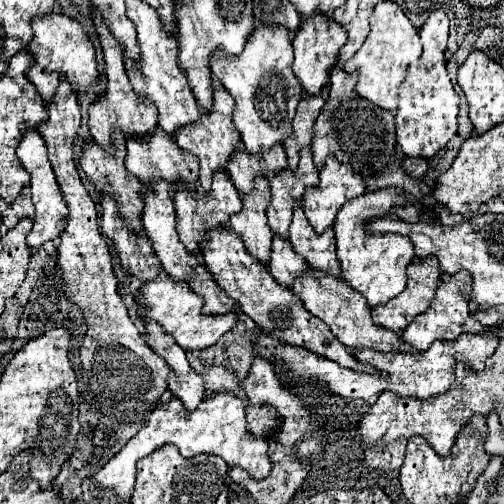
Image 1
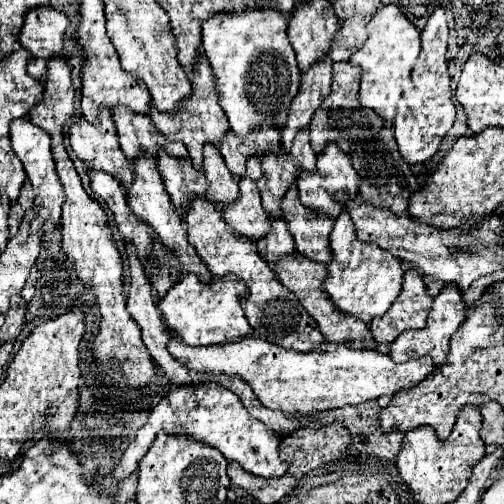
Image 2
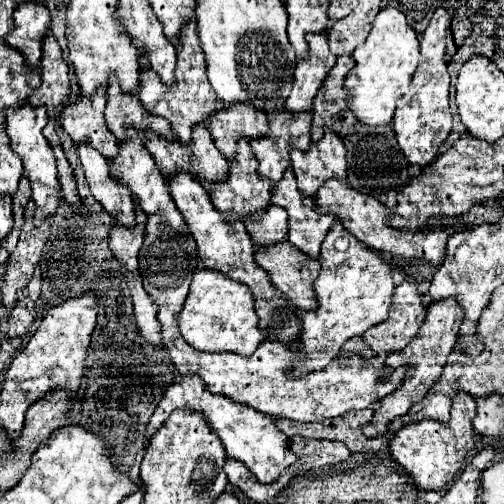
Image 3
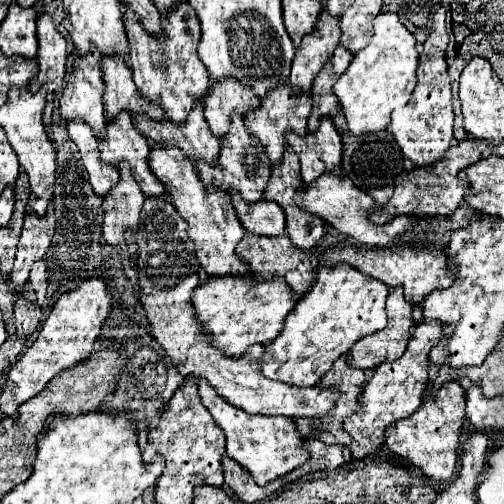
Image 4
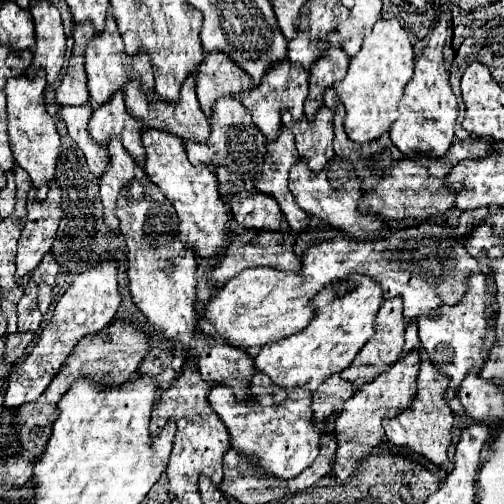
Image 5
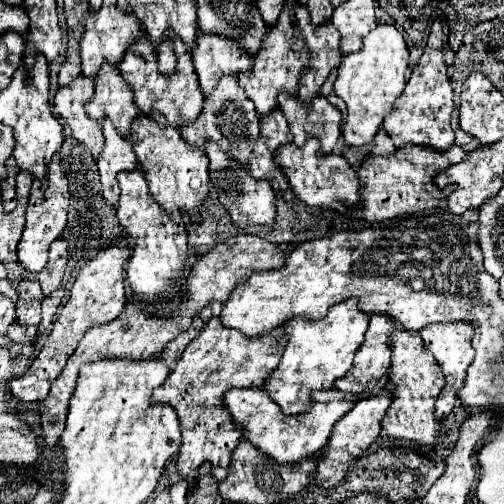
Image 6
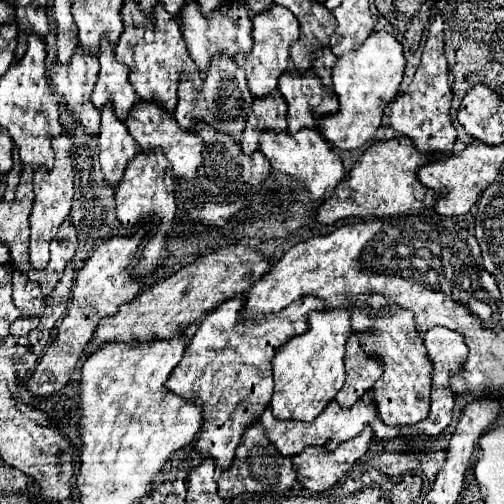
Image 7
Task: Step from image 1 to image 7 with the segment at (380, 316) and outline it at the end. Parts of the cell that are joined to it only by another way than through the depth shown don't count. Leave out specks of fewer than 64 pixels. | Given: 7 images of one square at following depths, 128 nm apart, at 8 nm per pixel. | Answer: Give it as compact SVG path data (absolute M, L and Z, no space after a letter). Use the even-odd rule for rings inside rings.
M356 334L346 342L346 356L344 356L346 382L336 394L336 402L342 408L350 408L364 392L368 392L384 370L384 364L380 362L380 358L368 356L364 352L360 338L362 336Z

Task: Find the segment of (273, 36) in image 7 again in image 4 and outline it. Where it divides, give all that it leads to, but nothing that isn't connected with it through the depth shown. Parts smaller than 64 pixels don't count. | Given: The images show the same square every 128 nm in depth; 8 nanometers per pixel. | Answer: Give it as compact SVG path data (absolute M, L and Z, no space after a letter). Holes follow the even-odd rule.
M286 84L282 88L276 88L276 90L270 90L268 96L262 100L260 108L254 110L254 112L248 112L246 114L246 128L248 132L260 140L260 144L264 146L264 152L270 160L270 164L280 164L282 160L282 154L286 150L286 130L292 130L300 136L306 134L306 124L308 124L308 116L310 116L310 110L312 110L312 100L308 94L298 94L298 92L292 92L292 88Z

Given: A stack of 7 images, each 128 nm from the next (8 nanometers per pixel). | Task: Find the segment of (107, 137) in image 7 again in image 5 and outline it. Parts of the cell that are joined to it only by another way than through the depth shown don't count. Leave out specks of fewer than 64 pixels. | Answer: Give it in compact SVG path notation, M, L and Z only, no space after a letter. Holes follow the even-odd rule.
M110 140L108 144L110 152L110 164L106 174L100 178L100 198L104 206L104 222L112 232L118 232L118 218L114 214L116 210L116 200L120 198L120 190L124 190L132 178L136 164L132 156L122 148L120 140Z

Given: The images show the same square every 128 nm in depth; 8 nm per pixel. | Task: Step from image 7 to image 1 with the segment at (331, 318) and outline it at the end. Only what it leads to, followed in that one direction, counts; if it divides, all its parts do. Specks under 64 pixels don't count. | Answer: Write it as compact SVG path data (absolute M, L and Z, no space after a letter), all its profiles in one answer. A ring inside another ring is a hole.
M382 188L380 192L366 192L356 200L350 200L340 208L334 220L338 262L342 268L342 278L360 294L366 296L368 306L378 306L398 296L406 288L406 266L412 262L412 242L400 234L372 234L366 230L374 218L392 216L396 208L406 204L404 192L400 188Z

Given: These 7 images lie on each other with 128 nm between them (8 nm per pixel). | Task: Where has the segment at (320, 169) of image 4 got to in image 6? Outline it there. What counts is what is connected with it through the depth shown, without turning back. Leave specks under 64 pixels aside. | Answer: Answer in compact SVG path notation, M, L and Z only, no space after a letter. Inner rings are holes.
M280 92L278 106L284 112L296 146L304 146L308 138L320 140L320 154L330 154L340 136L340 110L326 98L316 96L310 104L300 104L296 96Z

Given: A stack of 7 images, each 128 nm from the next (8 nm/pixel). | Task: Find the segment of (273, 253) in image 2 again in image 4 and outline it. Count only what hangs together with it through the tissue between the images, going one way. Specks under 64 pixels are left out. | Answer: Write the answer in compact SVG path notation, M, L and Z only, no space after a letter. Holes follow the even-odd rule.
M232 194L232 204L242 226L258 236L278 236L286 228L284 210L276 202L260 200L260 202L244 202L240 196Z

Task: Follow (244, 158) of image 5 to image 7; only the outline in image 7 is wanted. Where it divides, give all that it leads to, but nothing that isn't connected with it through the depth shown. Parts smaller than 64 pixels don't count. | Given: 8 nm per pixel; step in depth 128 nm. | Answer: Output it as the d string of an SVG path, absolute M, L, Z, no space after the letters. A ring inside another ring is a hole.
M216 56L210 62L210 68L208 68L208 74L204 78L200 92L192 90L186 80L180 84L178 106L176 106L174 118L184 130L194 130L198 122L210 124L212 128L222 128L224 122L246 122L252 100L254 96L248 92L244 70L232 58Z

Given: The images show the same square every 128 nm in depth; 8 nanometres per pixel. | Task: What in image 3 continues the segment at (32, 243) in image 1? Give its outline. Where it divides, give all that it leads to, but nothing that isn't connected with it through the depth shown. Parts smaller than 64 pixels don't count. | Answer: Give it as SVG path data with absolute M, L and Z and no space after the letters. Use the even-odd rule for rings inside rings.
M24 104L20 108L6 110L6 132L10 136L10 146L20 156L26 176L32 184L32 200L36 202L36 208L38 208L38 212L36 212L38 220L50 218L60 204L60 182L58 182L56 158L54 158L54 152L52 152L48 140L44 140L44 136L42 136L42 128L46 126L46 120L48 120L48 116L46 116L44 106L34 108L30 104Z

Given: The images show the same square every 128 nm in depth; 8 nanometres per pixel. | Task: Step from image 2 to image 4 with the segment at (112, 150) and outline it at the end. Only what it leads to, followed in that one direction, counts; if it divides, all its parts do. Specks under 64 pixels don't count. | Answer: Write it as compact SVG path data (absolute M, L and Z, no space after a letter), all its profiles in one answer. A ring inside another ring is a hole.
M92 48L84 58L76 58L70 82L60 98L62 120L82 118L94 132L96 138L104 134L104 80L100 72L100 52Z

